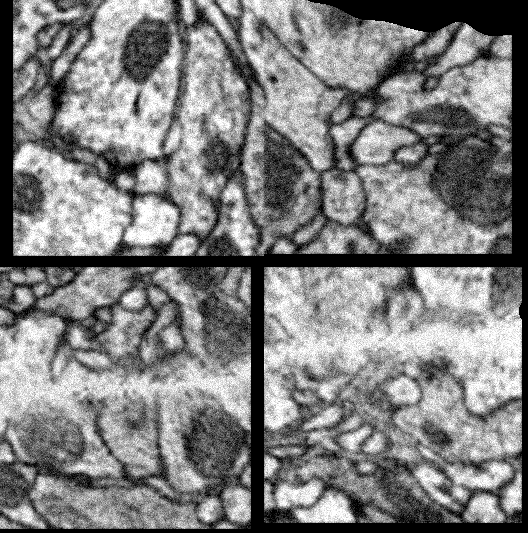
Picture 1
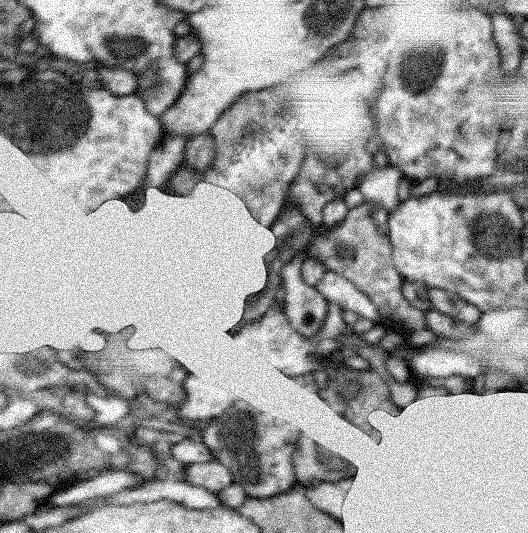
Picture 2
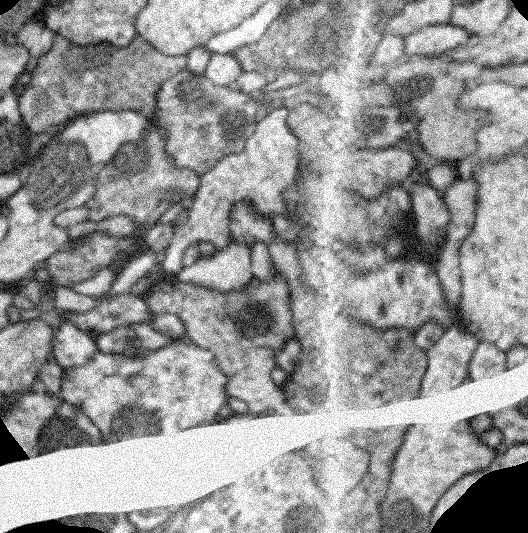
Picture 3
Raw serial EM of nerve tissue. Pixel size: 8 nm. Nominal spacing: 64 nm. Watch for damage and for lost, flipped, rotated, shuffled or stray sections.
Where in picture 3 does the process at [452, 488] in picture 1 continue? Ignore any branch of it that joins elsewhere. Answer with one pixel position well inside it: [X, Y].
[390, 48]

